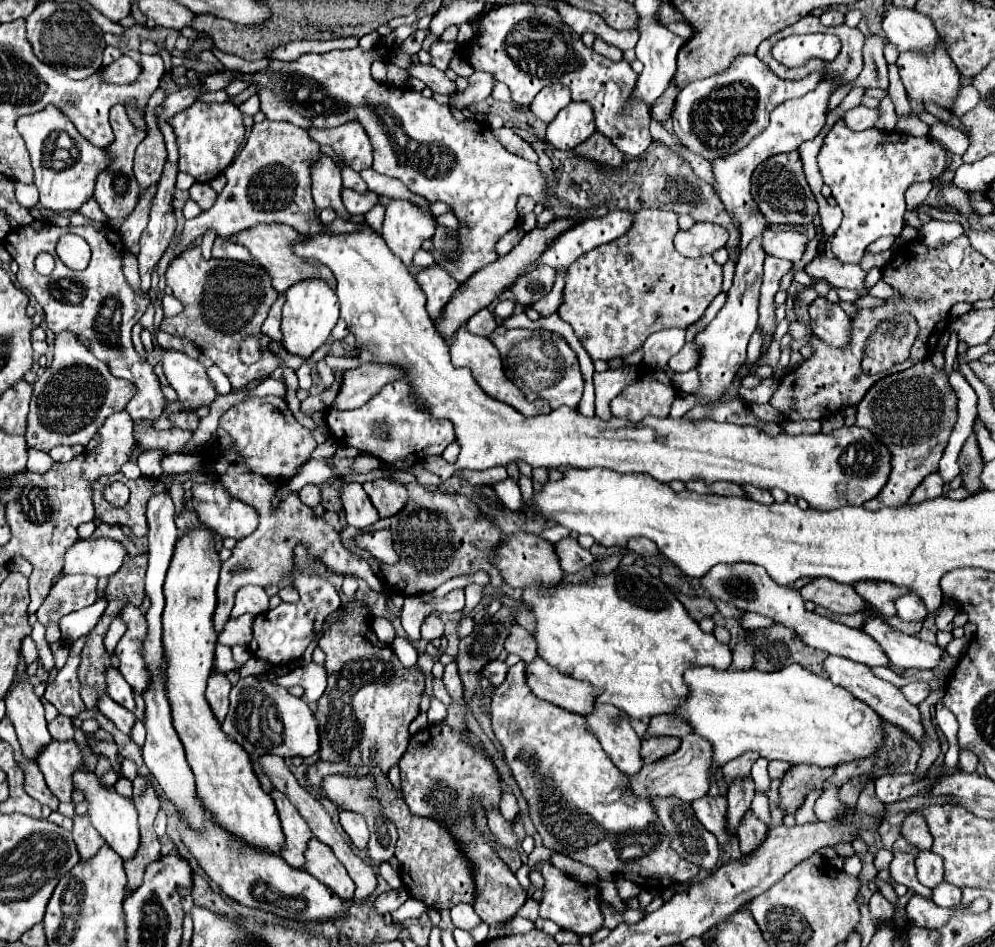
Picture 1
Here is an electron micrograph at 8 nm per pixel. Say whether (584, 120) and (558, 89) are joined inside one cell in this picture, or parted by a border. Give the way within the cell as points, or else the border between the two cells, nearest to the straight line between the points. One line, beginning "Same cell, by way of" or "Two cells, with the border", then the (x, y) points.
Two cells, with the border (547, 124), (550, 124), (558, 116), (558, 113), (561, 112), (562, 109), (565, 109), (572, 102)

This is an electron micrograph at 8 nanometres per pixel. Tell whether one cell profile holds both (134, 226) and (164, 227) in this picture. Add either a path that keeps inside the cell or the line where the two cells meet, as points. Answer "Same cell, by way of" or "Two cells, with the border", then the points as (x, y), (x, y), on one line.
Two cells, with the border (139, 242), (140, 237), (144, 232), (144, 229), (146, 229), (149, 223), (149, 216), (152, 210), (153, 200), (157, 193), (157, 182)

